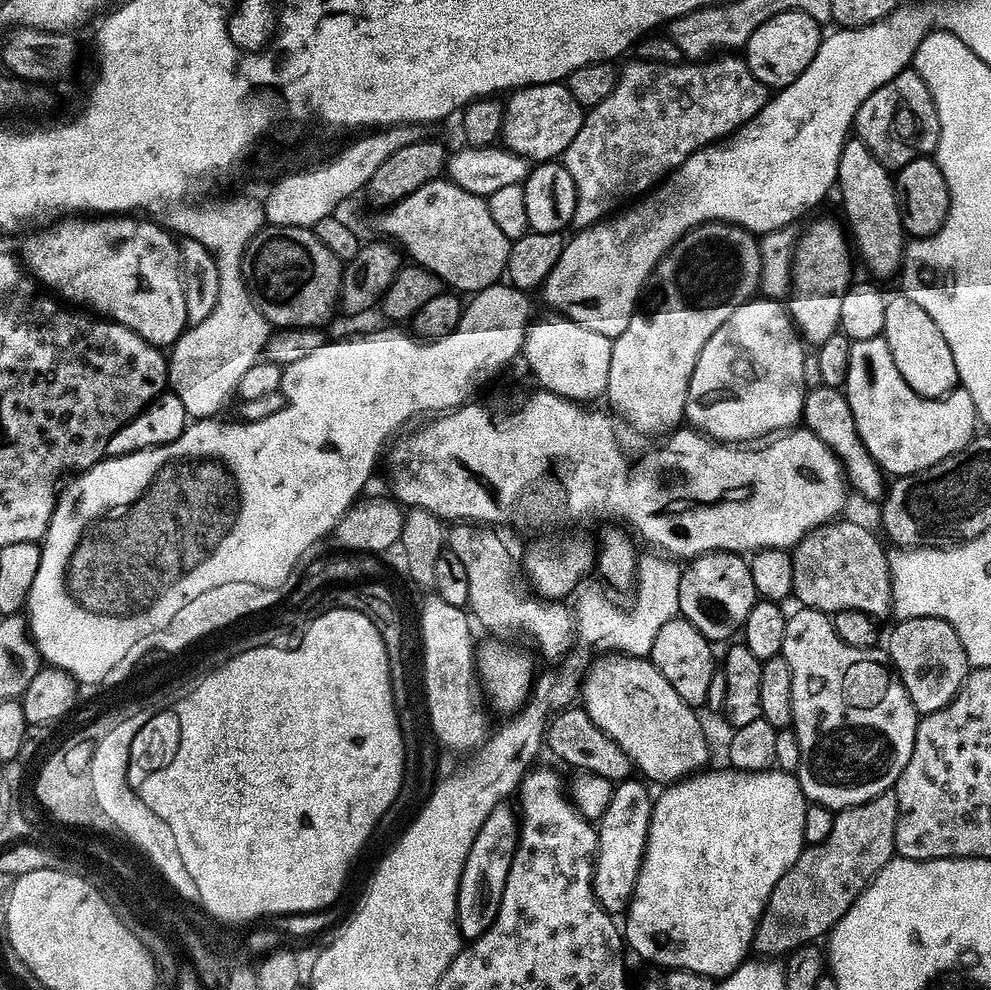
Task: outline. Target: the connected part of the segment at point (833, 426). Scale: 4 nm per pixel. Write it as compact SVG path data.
M809 387L804 394L803 427L809 428L836 456L840 467L843 469L847 487L851 491L853 488L858 495L865 496L868 500L883 501L886 491L885 473L877 466L866 450L864 443L860 441L860 436L856 433L854 420L850 414L850 406L844 398L843 391L840 388L815 387Z

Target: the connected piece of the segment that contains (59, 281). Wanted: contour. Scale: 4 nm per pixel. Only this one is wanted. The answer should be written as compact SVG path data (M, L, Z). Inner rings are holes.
M132 214L60 218L41 227L44 228L41 232L30 233L21 242L18 256L32 279L61 301L114 320L117 324L134 330L146 342L164 350L175 344L185 328L189 327L180 249L173 233L167 227L159 228L148 220L140 219L144 218L137 218Z

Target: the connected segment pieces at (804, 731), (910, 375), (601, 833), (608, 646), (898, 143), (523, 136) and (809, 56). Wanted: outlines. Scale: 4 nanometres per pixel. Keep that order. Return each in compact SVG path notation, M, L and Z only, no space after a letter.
M803 606L797 609L793 616L791 613L786 619L786 634L780 651L780 655L786 658L786 666L790 666L790 727L796 733L800 747L800 765L794 775L813 805L829 810L849 808L881 796L895 785L914 750L918 713L902 682L890 675L885 653L879 647L846 646L846 642L838 638L829 613Z
M897 294L893 300L892 297L885 299L884 305L886 320L882 335L898 374L920 396L945 396L951 392L958 384L954 358L942 338L942 330L934 326L934 318L930 318L918 302L910 302L910 298L903 294Z
M629 778L619 781L612 789L610 806L606 806L598 821L596 834L596 854L592 866L592 889L596 901L609 914L627 913L628 904L638 882L638 874L644 857L644 847L650 826L653 797L643 788L639 779Z
M656 554L648 555L652 556L639 557L634 581L636 601L633 602L629 612L624 608L615 608L600 593L599 583L596 583L597 585L585 583L579 589L575 597L576 608L574 604L574 640L577 645L589 648L592 654L651 657L654 638L658 638L658 630L662 630L666 622L680 616L678 586L682 568L670 558L661 558Z
M905 70L890 78L890 82L878 86L856 112L854 132L868 147L868 152L889 170L898 170L919 156L935 153L940 127L926 82L922 82L915 70Z
M567 83L528 84L515 89L504 104L503 147L529 162L555 161L574 142L574 134L578 134L585 115L585 109L574 102Z
M782 12L762 22L742 48L742 59L750 74L768 90L785 88L814 58L822 39L821 25L804 12Z

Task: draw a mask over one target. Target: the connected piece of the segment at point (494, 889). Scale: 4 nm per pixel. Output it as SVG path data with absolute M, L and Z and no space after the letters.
M502 803L490 810L486 822L482 822L482 830L478 830L470 846L470 854L466 854L466 862L456 891L456 925L461 937L468 942L486 934L498 914L502 890L506 890L506 874L510 874L510 862L516 853L518 835L517 813L513 809L511 812L508 807L507 803Z

